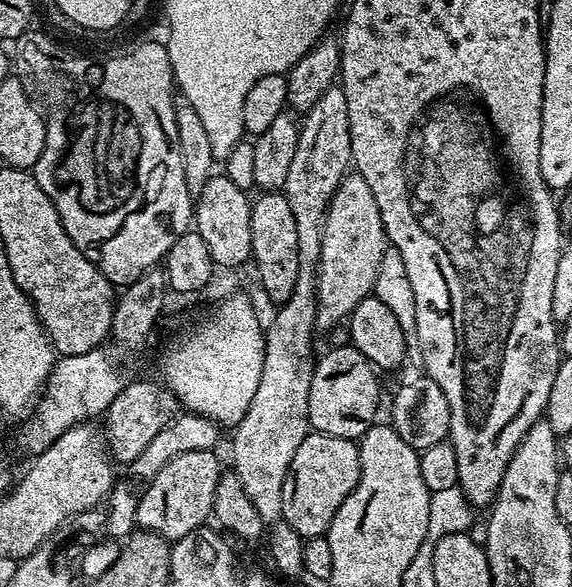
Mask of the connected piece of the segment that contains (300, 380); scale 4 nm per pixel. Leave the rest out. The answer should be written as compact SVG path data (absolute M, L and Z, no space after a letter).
M341 85L329 86L327 92L323 92L323 96L315 100L315 108L304 111L300 128L299 144L295 144L295 157L291 159L291 168L283 187L287 204L291 204L291 213L295 216L295 232L299 232L299 280L295 284L295 292L291 292L289 299L276 307L277 315L264 331L265 355L259 388L251 399L251 408L247 408L247 416L243 416L243 420L239 420L239 424L231 430L232 473L239 476L243 492L247 492L251 504L255 504L259 516L266 524L282 521L283 480L287 480L287 468L291 468L291 460L295 460L295 448L299 448L299 444L303 444L303 440L311 432L307 400L315 365L313 334L317 330L317 265L321 259L321 233L325 227L325 213L329 211L329 202L346 174L350 173L353 161L351 124L347 120L347 96L343 96Z

